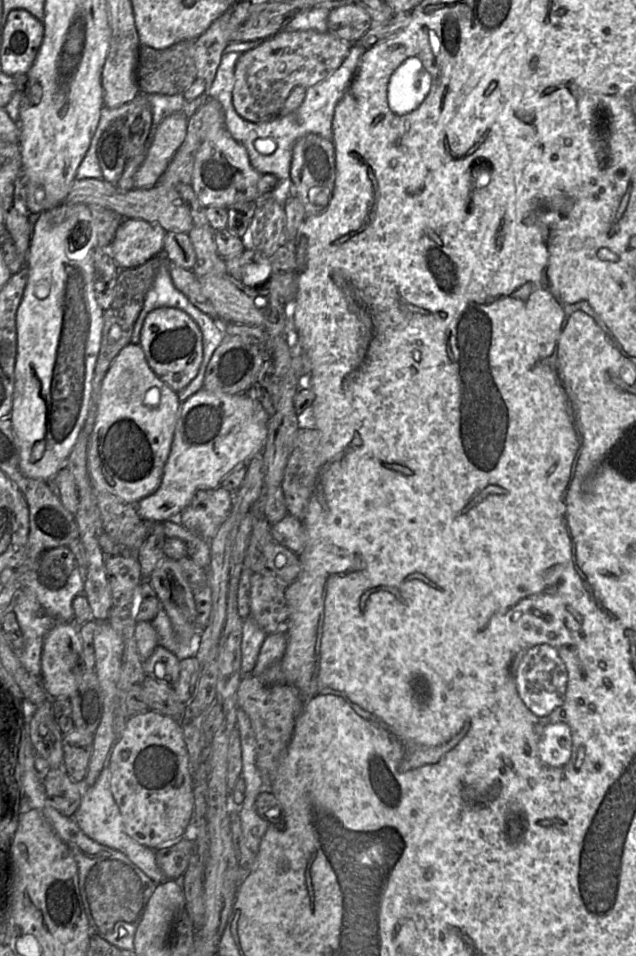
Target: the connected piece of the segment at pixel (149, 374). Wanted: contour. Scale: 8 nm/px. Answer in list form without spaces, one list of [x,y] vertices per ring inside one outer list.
[[[140,344],[122,348],[102,380],[89,439],[87,466],[93,487],[134,505],[153,494],[162,481],[181,405],[177,392],[152,371]]]

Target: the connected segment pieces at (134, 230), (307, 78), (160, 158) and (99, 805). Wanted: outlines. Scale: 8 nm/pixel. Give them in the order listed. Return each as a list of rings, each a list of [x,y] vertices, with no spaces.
[[[125,219],[123,223],[118,228],[116,235],[109,246],[109,249],[104,249],[105,251],[109,251],[116,263],[120,267],[120,269],[133,268],[139,265],[144,264],[152,257],[155,257],[163,252],[164,245],[164,237],[167,231],[164,230],[160,225],[152,224],[148,221],[142,219]]]
[[[281,29],[239,57],[232,91],[234,109],[250,122],[273,120],[280,115],[286,99],[295,87],[303,86],[307,89],[329,77],[342,65],[353,44],[328,32]]]
[[[173,113],[164,118],[155,132],[153,141],[147,152],[146,158],[134,175],[135,188],[151,188],[167,169],[176,151],[183,143],[187,133],[188,118],[182,113]]]
[[[105,764],[94,785],[89,787],[81,798],[73,819],[89,838],[99,844],[124,853],[156,884],[161,883],[165,880],[165,876],[156,863],[155,850],[137,843],[124,831],[124,822],[121,818],[119,807],[111,793],[110,776],[110,769]]]

